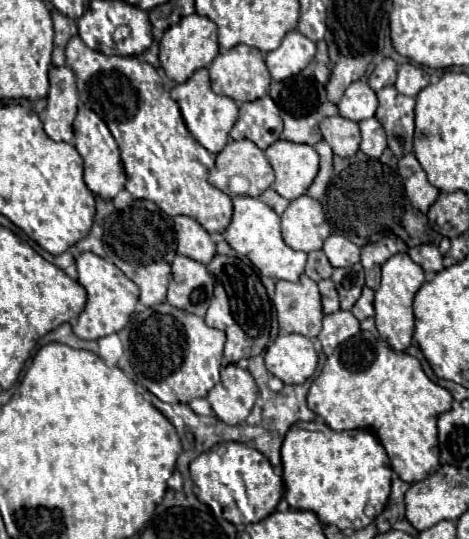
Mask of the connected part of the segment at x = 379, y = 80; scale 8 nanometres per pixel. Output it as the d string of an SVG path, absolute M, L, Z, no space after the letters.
M383 59L381 63L377 63L377 67L373 69L373 73L367 79L367 85L373 91L379 91L387 85L393 85L397 77L397 63L393 59Z

